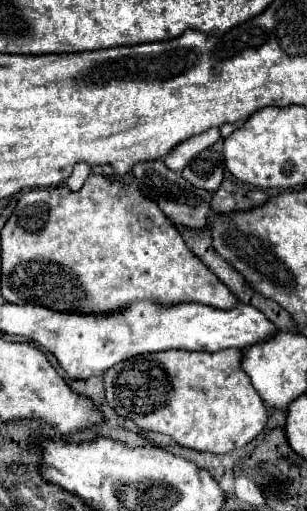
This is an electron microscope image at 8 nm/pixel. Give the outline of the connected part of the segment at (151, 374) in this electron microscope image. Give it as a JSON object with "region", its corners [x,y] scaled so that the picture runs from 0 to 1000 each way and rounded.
{"region":[[[518,687],[518,691],[472,691],[472,695],[446,695],[407,710],[381,710],[381,718],[362,718],[342,726],[336,734],[342,746],[342,777],[349,789],[407,820],[427,820],[459,843],[505,843],[505,847],[531,847],[550,851],[570,867],[583,867],[590,875],[616,875],[635,883],[681,883],[681,886],[746,886],[772,875],[792,875],[805,867],[818,867],[863,836],[870,828],[870,796],[850,785],[850,777],[837,773],[831,757],[818,753],[818,742],[805,738],[805,730],[785,722],[785,691],[779,687],[700,687],[700,691],[674,691],[674,687]]]}

